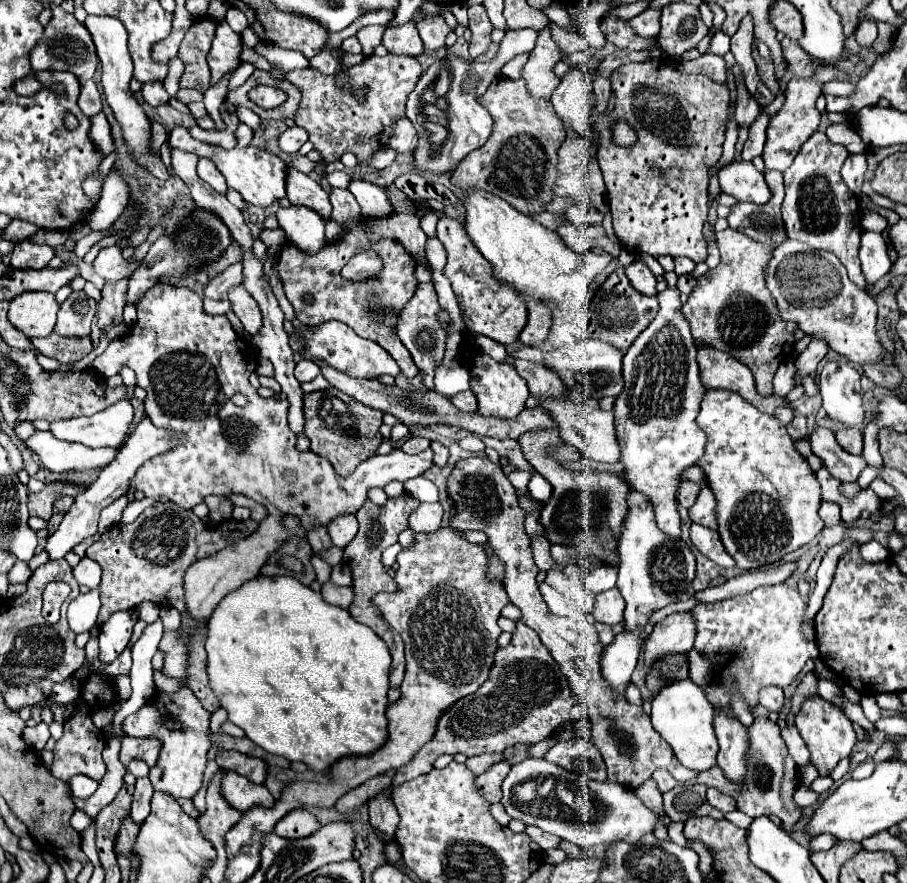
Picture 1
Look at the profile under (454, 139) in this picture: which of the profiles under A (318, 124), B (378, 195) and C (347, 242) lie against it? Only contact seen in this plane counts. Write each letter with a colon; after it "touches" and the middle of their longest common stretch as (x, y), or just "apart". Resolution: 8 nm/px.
A: touches (410, 92)
B: apart
C: apart

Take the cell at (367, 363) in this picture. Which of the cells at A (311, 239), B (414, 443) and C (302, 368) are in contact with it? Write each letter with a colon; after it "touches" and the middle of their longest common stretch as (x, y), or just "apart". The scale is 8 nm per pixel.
A: apart
B: apart
C: touches (309, 359)

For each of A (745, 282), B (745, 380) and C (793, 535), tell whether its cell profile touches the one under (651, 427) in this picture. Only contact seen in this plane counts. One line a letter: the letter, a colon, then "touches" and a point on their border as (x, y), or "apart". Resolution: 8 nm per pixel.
A: touches (689, 326)
B: touches (699, 370)
C: touches (700, 427)

